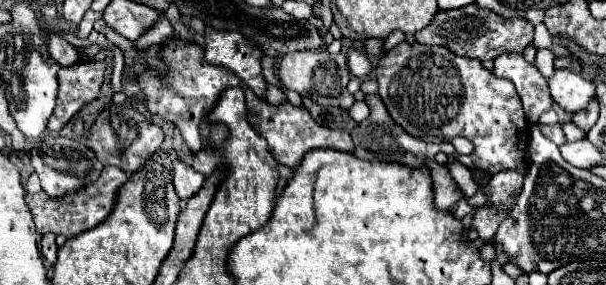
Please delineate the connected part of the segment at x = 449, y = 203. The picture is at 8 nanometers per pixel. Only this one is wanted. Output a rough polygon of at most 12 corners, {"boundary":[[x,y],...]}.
{"boundary":[[430,159],[436,209],[448,211],[464,193],[446,165]]}

